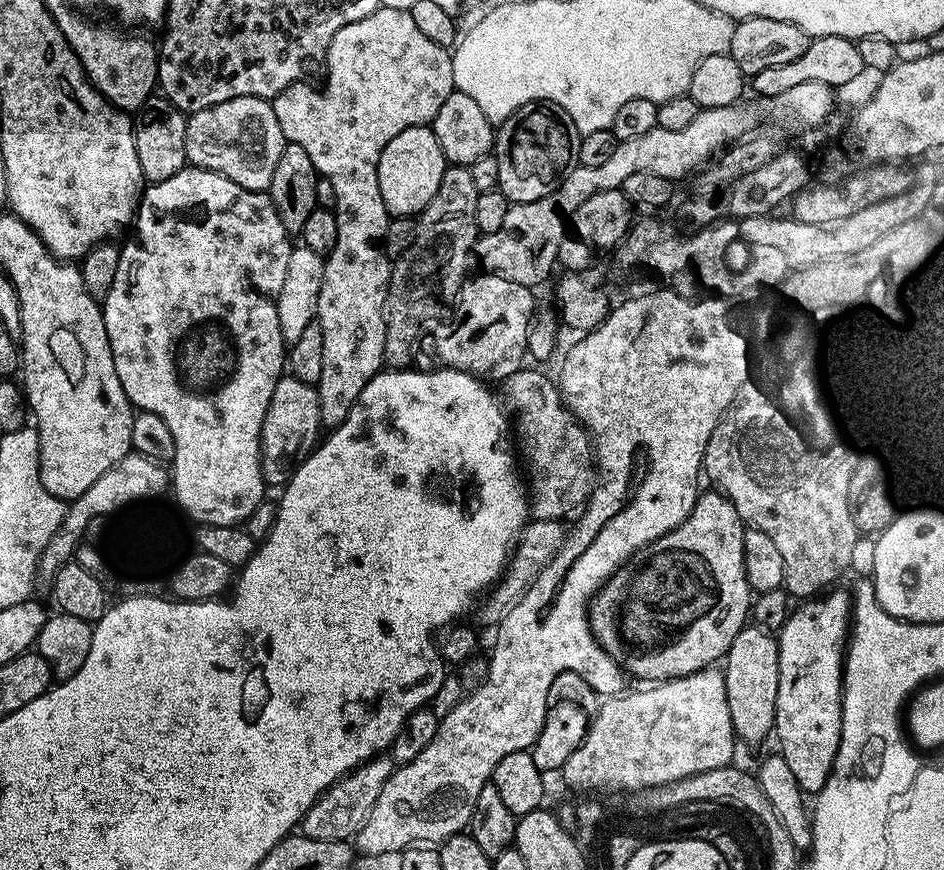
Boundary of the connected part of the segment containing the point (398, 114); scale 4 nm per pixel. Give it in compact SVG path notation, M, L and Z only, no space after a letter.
M383 6L374 14L342 26L334 38L330 38L326 69L328 77L321 88L311 88L308 82L286 86L270 103L278 126L289 144L302 146L310 154L317 173L330 178L336 191L336 221L338 242L324 261L322 290L318 294L316 320L322 326L322 378L318 385L320 394L320 422L325 429L337 428L346 422L346 414L358 402L358 394L366 390L366 382L385 367L386 326L388 325L388 287L392 281L393 261L384 252L388 211L382 202L382 190L378 190L378 162L386 142L402 130L419 124L431 125L433 118L454 91L452 82L452 52L430 42L414 23L411 12L390 10Z

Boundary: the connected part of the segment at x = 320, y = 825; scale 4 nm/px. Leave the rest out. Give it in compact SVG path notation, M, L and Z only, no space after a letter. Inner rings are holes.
M391 755L373 756L371 760L355 768L320 793L320 797L310 806L310 810L300 819L299 831L306 838L325 842L351 841L370 818L370 810L374 810L374 802L378 802L378 794L382 794L382 786L386 786L393 771Z

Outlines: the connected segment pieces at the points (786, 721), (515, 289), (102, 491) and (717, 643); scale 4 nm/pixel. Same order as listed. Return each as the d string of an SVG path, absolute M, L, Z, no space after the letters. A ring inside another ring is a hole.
M832 592L803 601L801 608L793 607L788 620L778 630L778 702L774 740L780 743L779 755L794 773L801 792L815 794L826 786L840 745L842 714L844 713L844 658L850 639L852 601L849 593Z
M479 274L465 279L454 305L456 321L436 340L441 365L469 372L485 381L503 381L518 371L526 360L528 331L532 325L533 289L508 276Z
M135 450L118 458L118 462L114 462L114 466L110 466L110 470L106 470L106 474L102 474L102 478L97 478L87 490L82 490L82 494L77 500L71 501L65 507L64 517L54 538L50 538L50 542L46 542L40 560L36 563L39 583L44 586L51 585L56 571L75 557L76 547L84 540L84 531L90 518L111 517L112 512L118 511L119 508L124 508L127 504L135 505L135 500L144 500L147 496L158 495L159 492L167 493L169 488L170 472L161 461Z
M701 491L696 498L694 510L688 511L686 522L682 522L674 530L662 534L662 538L645 544L643 548L633 552L592 598L588 610L588 621L593 634L596 635L597 642L602 646L602 650L606 650L606 654L610 654L610 658L614 658L614 662L619 664L629 677L637 676L638 679L644 680L640 682L674 680L678 676L689 676L695 672L701 672L704 668L713 667L717 662L723 661L727 657L734 638L738 638L738 634L749 623L754 593L748 584L746 566L744 565L744 530L746 525L735 505L728 500L723 492L711 491ZM692 550L708 556L708 562L718 578L720 590L724 590L722 596L728 596L728 592L730 592L730 602L718 602L718 606L714 608L714 604L710 604L708 600L694 598L694 602L696 602L694 608L700 612L692 612L692 614L696 614L696 620L700 620L700 622L708 620L708 622L704 622L708 626L692 626L684 634L684 628L680 628L682 632L678 632L678 626L676 626L676 616L684 610L682 610L682 606L678 606L680 610L668 612L668 606L672 606L672 604L668 604L668 600L672 600L672 576L676 576L680 580L680 584L692 584L692 578L696 576L696 574L692 574L694 570L688 566L688 560L690 560L688 554Z

